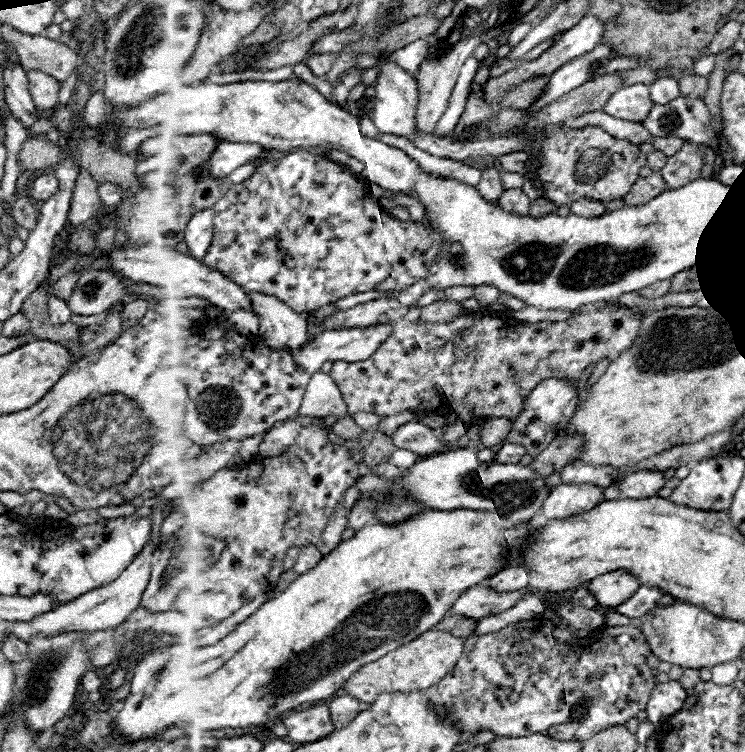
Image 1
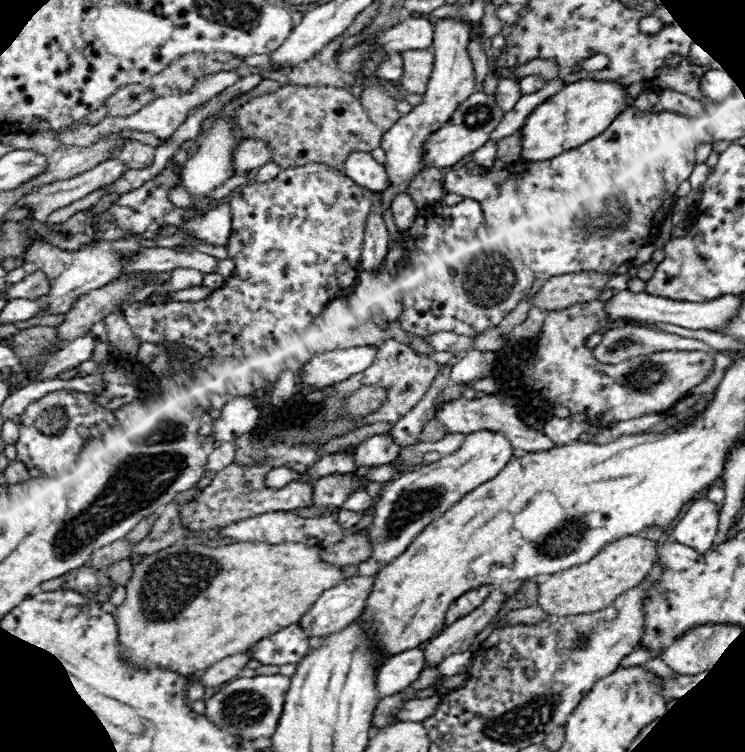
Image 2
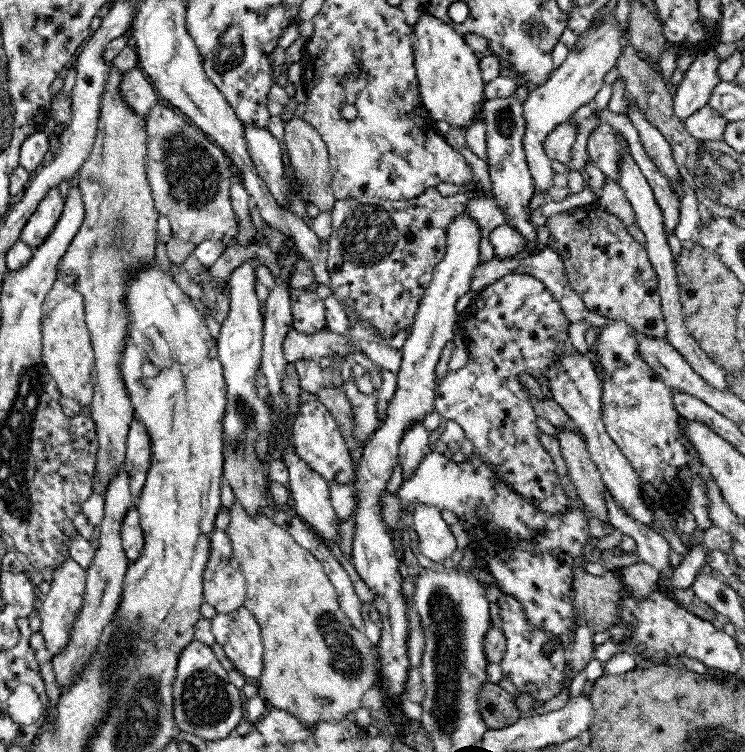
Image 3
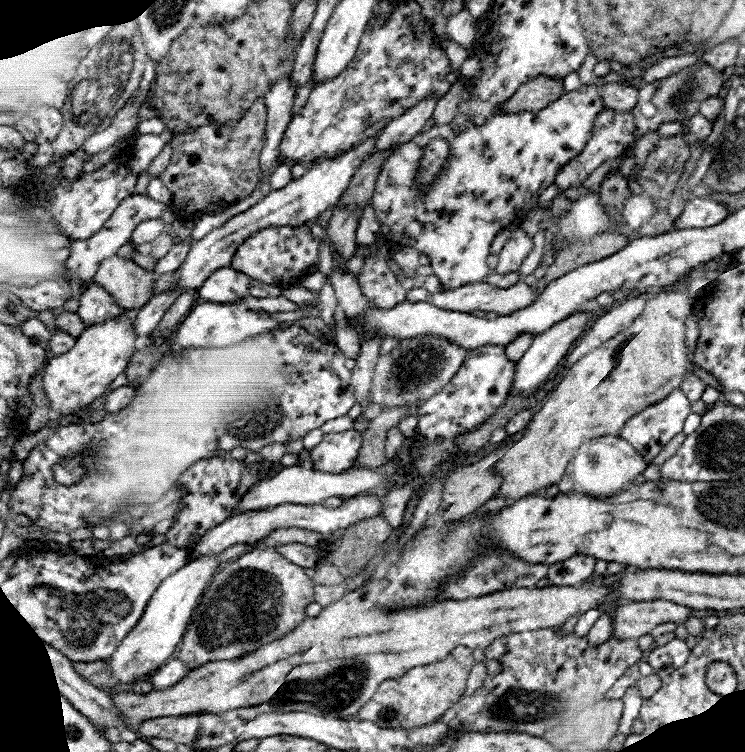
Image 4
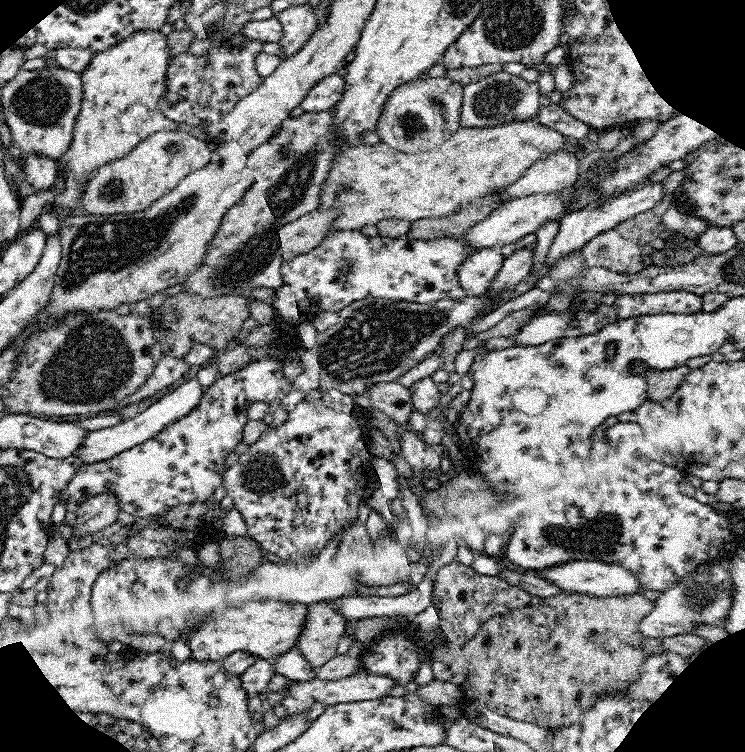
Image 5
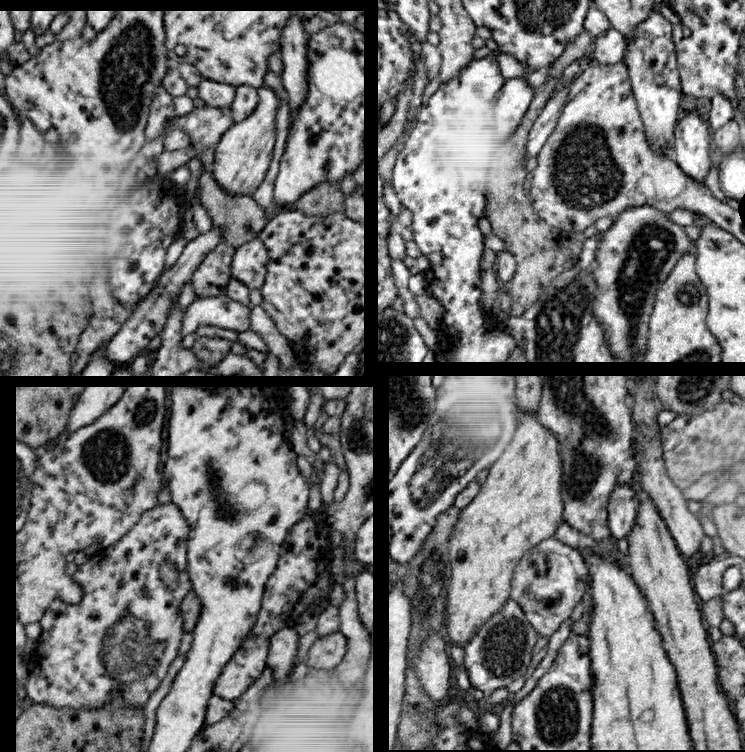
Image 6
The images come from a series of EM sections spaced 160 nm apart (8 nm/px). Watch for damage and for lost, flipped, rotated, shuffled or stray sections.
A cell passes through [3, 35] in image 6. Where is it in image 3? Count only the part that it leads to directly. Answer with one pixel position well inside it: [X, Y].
[695, 86]

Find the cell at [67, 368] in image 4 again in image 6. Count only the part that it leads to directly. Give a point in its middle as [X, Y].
[244, 157]

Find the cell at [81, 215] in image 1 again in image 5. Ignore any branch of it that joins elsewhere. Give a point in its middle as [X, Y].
[318, 641]

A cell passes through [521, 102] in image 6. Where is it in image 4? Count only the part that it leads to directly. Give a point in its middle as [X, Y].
[248, 527]

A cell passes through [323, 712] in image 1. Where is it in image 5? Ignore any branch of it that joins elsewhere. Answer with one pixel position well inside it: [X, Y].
[19, 260]

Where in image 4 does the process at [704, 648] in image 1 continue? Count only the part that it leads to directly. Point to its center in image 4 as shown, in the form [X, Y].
[633, 619]

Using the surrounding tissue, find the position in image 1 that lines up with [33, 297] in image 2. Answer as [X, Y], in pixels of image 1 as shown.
[507, 74]

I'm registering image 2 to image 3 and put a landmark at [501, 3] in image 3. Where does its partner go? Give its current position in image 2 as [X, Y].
[565, 37]

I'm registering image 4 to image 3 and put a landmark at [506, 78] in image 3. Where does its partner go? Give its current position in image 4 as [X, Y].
[58, 326]

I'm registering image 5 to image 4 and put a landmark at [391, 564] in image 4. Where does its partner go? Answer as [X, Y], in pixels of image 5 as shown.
[210, 274]

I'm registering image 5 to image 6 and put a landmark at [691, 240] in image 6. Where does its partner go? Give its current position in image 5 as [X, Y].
[75, 225]

